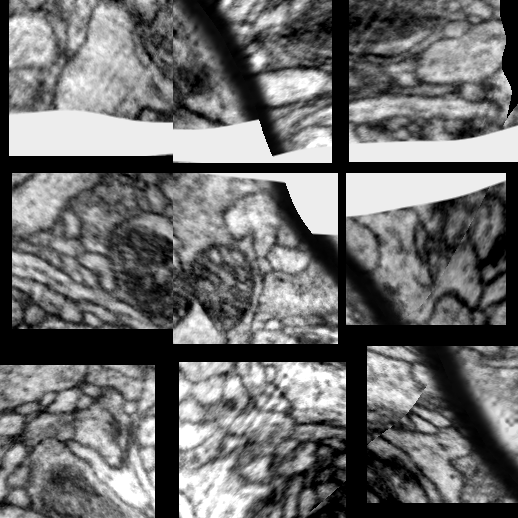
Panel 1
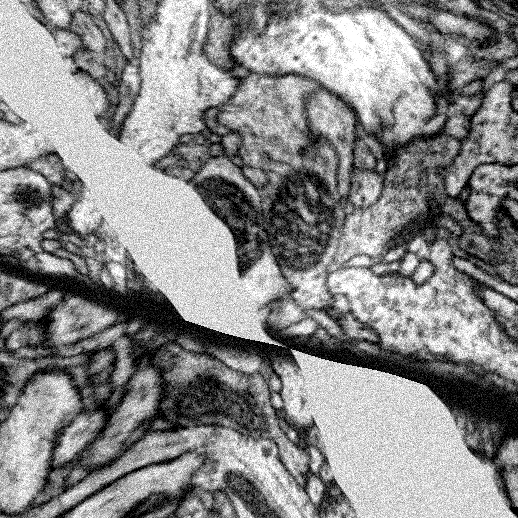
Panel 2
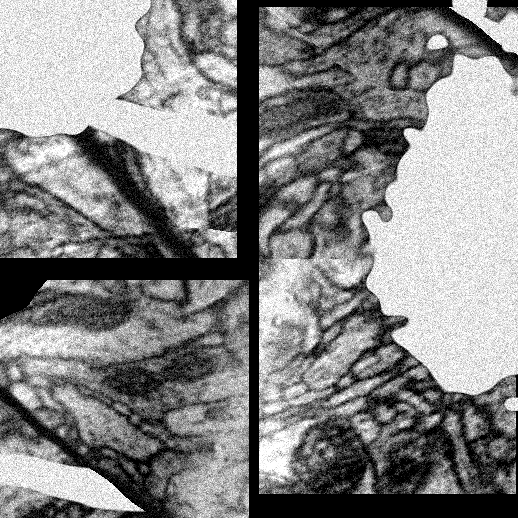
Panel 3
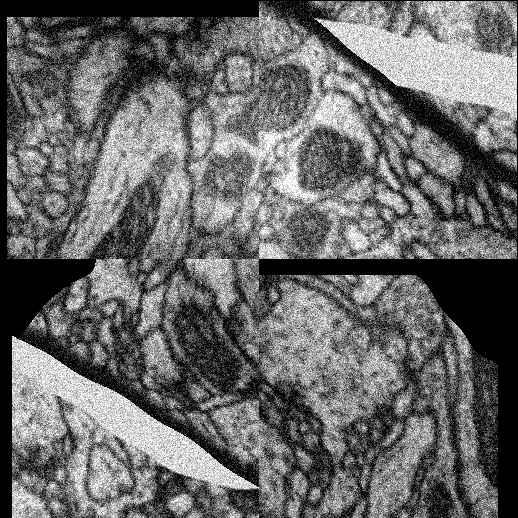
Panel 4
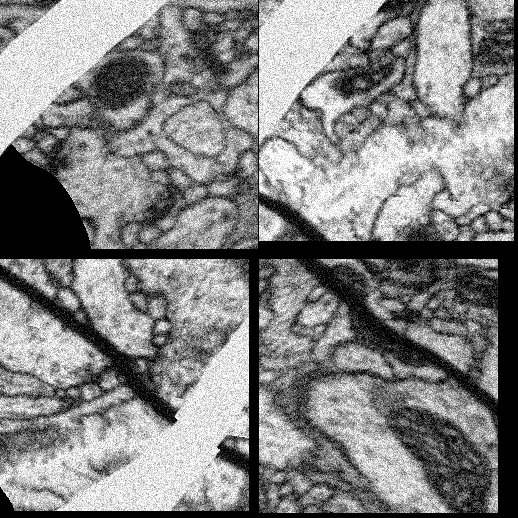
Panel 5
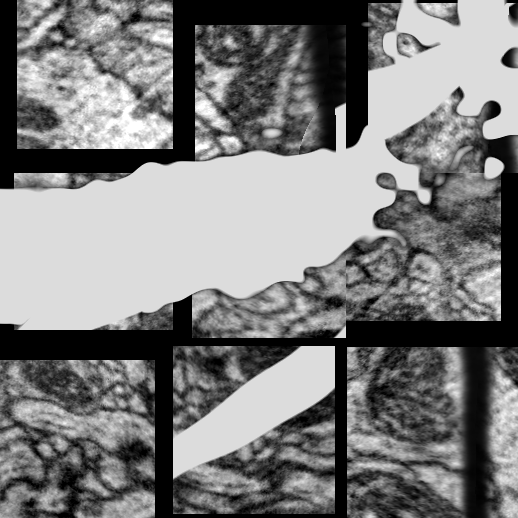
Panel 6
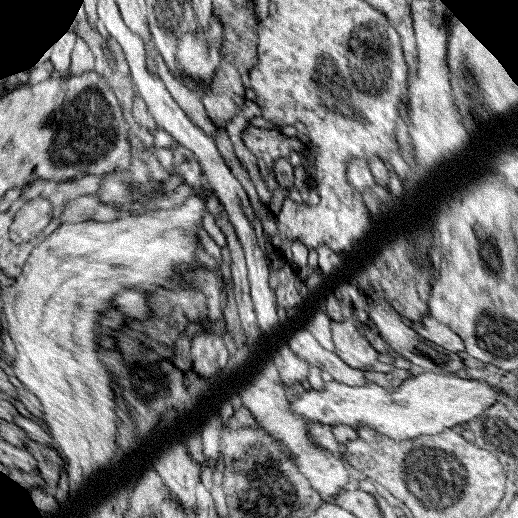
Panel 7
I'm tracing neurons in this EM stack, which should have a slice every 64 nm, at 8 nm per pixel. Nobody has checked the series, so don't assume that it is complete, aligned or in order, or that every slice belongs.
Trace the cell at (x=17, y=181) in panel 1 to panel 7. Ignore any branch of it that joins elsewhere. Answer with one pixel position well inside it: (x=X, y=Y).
(x=359, y=501)

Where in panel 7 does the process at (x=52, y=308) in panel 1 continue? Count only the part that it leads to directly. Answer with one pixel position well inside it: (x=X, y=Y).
(x=384, y=380)

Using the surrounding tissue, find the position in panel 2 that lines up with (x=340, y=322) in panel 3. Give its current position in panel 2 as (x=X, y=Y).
(x=109, y=324)

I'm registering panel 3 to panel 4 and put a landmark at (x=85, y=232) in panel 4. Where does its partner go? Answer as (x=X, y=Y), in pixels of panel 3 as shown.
(x=154, y=250)

